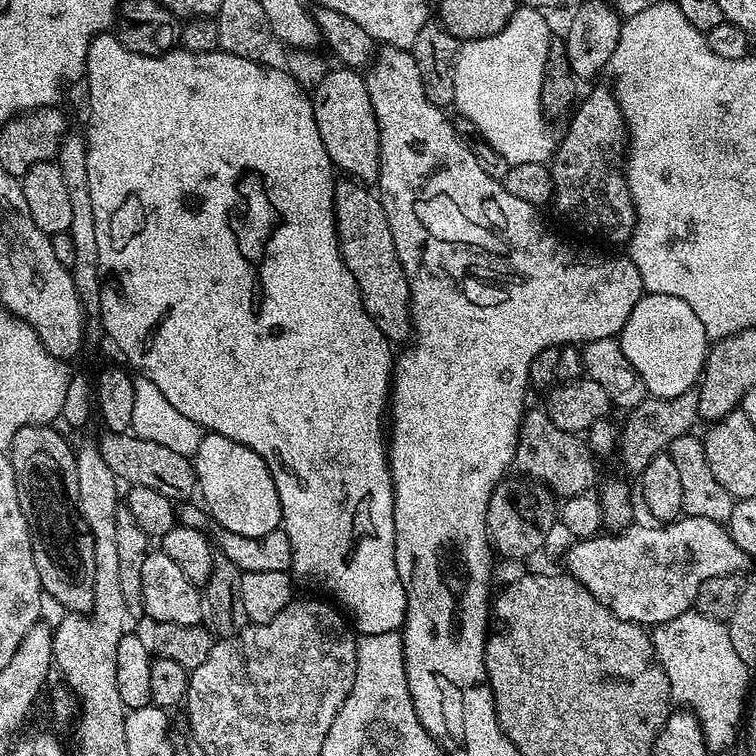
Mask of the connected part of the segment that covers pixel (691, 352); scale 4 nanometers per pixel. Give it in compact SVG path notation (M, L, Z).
M653 292L641 295L618 339L645 389L653 397L668 400L691 389L701 379L710 347L704 324L682 298Z

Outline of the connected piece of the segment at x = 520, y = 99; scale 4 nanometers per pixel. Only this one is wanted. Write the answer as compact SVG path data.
M517 7L507 25L492 36L484 39L465 41L457 51L455 66L456 110L460 110L479 130L477 132L510 166L528 162L528 156L544 152L544 162L555 155L558 143L548 128L548 120L541 106L543 64L550 32L546 30L545 16L537 8Z

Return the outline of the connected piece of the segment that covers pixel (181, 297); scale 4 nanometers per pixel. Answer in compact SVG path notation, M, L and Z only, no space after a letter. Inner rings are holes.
M102 30L92 39L88 47L86 61L86 80L88 76L88 128L86 139L88 153L86 166L88 167L88 185L90 186L90 202L94 210L94 238L98 238L98 262L100 271L106 277L100 290L100 319L103 331L124 351L124 356L137 369L139 375L144 376L158 390L162 390L162 398L178 410L178 414L186 414L190 422L200 425L208 432L217 432L239 444L246 445L254 450L266 462L270 474L274 478L274 486L278 490L280 499L280 515L282 517L282 531L290 538L292 547L292 572L297 577L305 576L308 580L317 580L325 584L350 611L356 615L355 627L361 628L364 636L396 632L403 625L404 611L408 609L408 599L404 593L404 586L400 582L400 575L396 569L396 535L394 534L394 518L392 517L392 473L388 471L388 453L386 451L386 409L390 404L390 385L392 382L392 365L394 352L391 352L390 341L384 337L382 330L366 314L362 306L362 298L358 286L354 282L354 274L346 266L340 253L340 241L336 238L336 215L332 212L332 190L334 187L334 165L326 154L326 146L322 146L322 138L318 134L318 126L314 122L314 110L309 93L287 71L276 68L263 68L256 64L255 59L247 56L235 56L223 50L214 52L185 52L173 50L163 56L140 56L130 52L111 31Z

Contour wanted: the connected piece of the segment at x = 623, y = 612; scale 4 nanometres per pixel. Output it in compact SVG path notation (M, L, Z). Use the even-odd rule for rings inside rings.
M684 516L676 524L664 528L634 522L614 535L598 534L579 539L566 552L564 562L569 568L569 575L590 590L596 600L610 608L616 616L641 626L659 626L693 607L702 582L710 577L742 574L752 564L752 558L745 554L723 525L708 518Z

